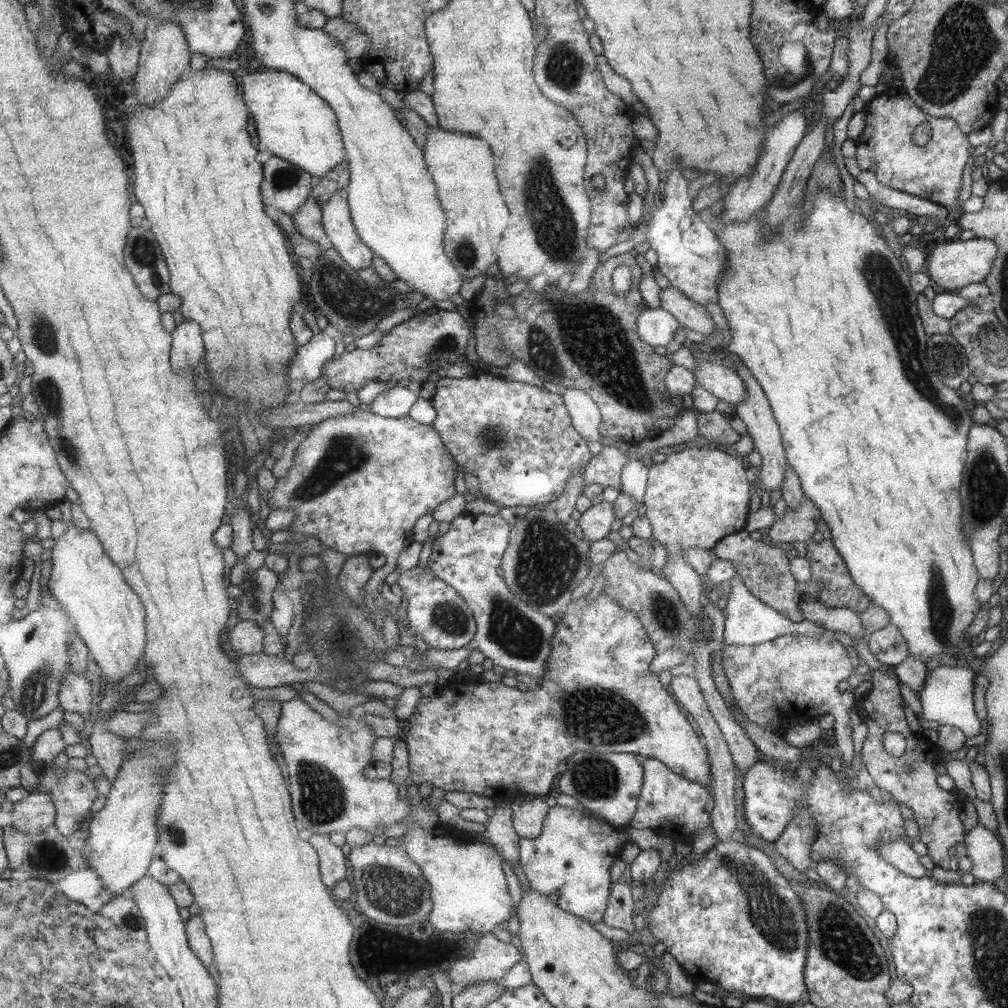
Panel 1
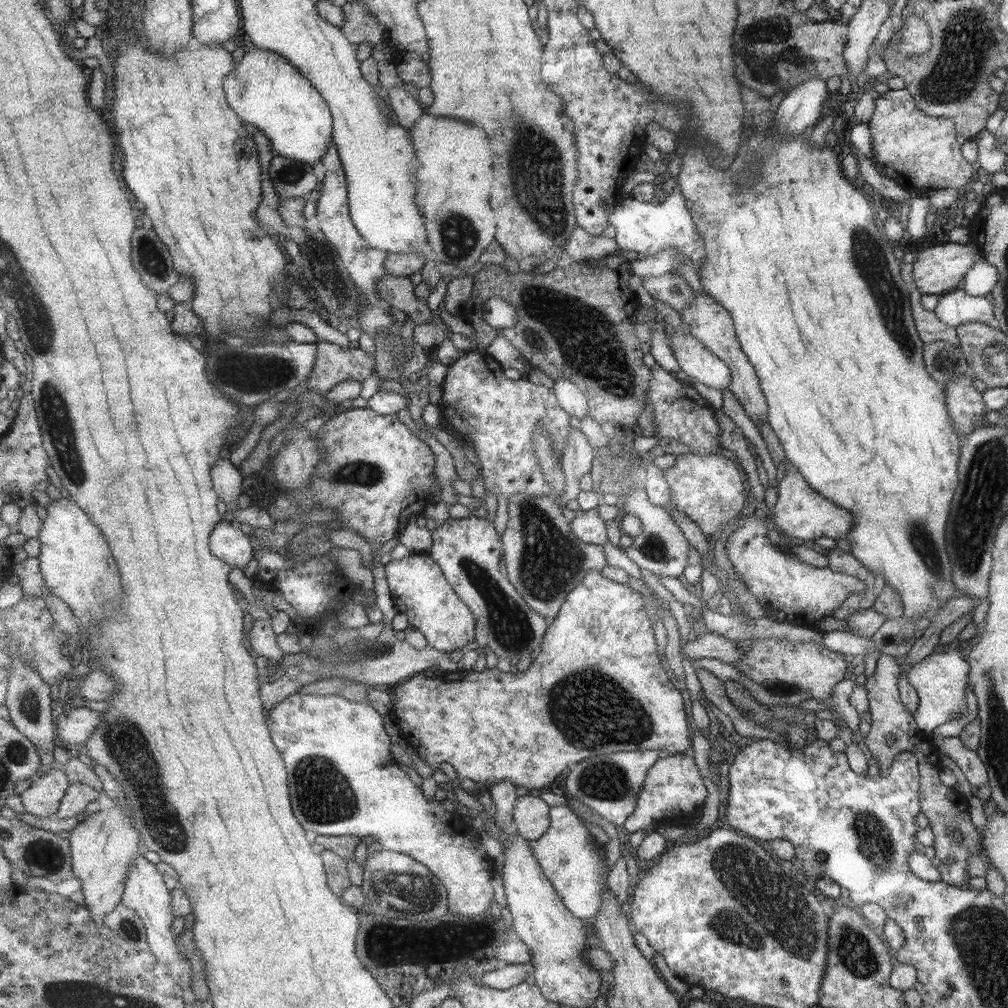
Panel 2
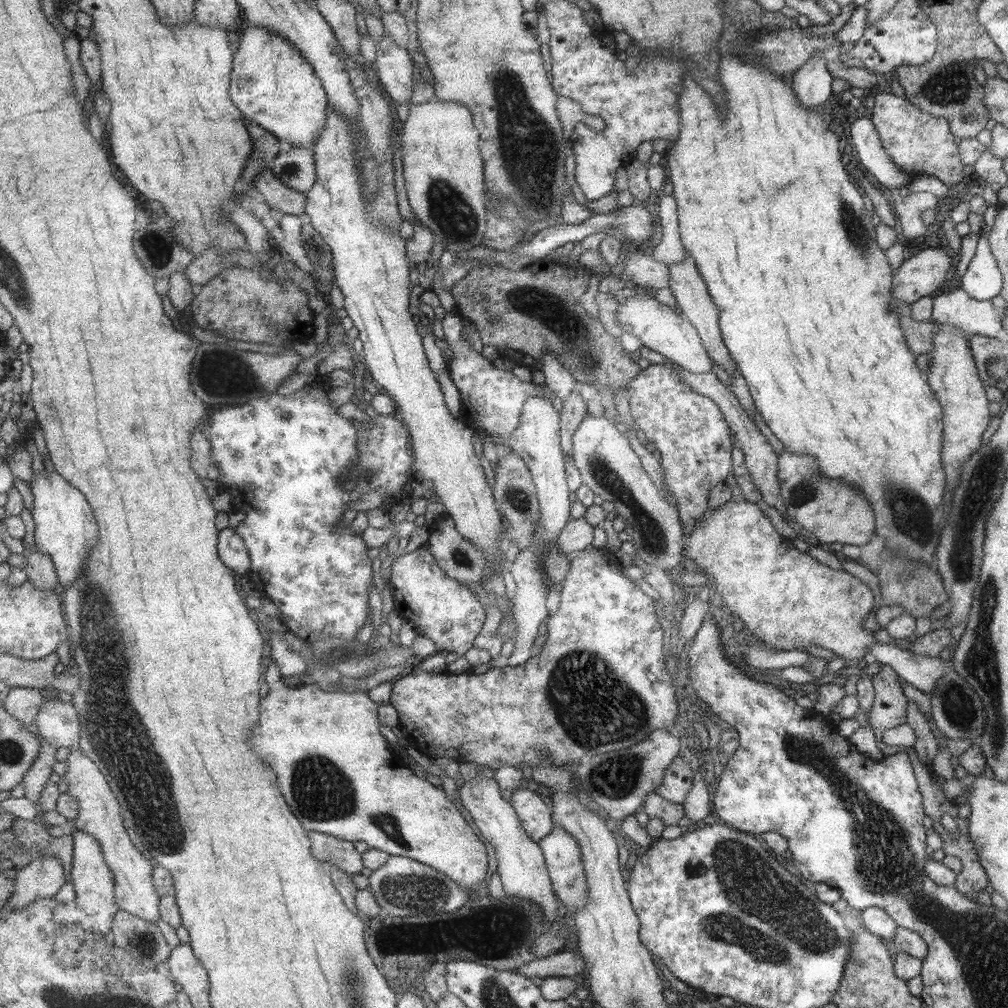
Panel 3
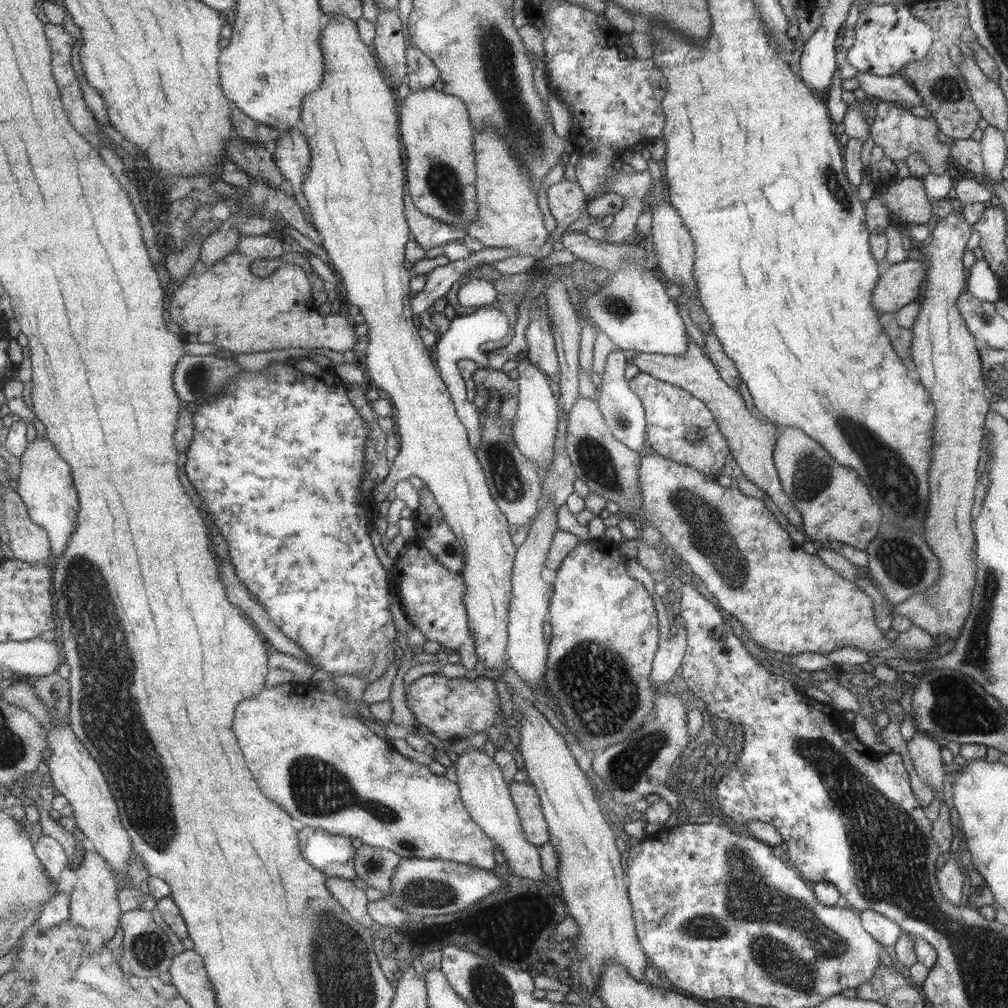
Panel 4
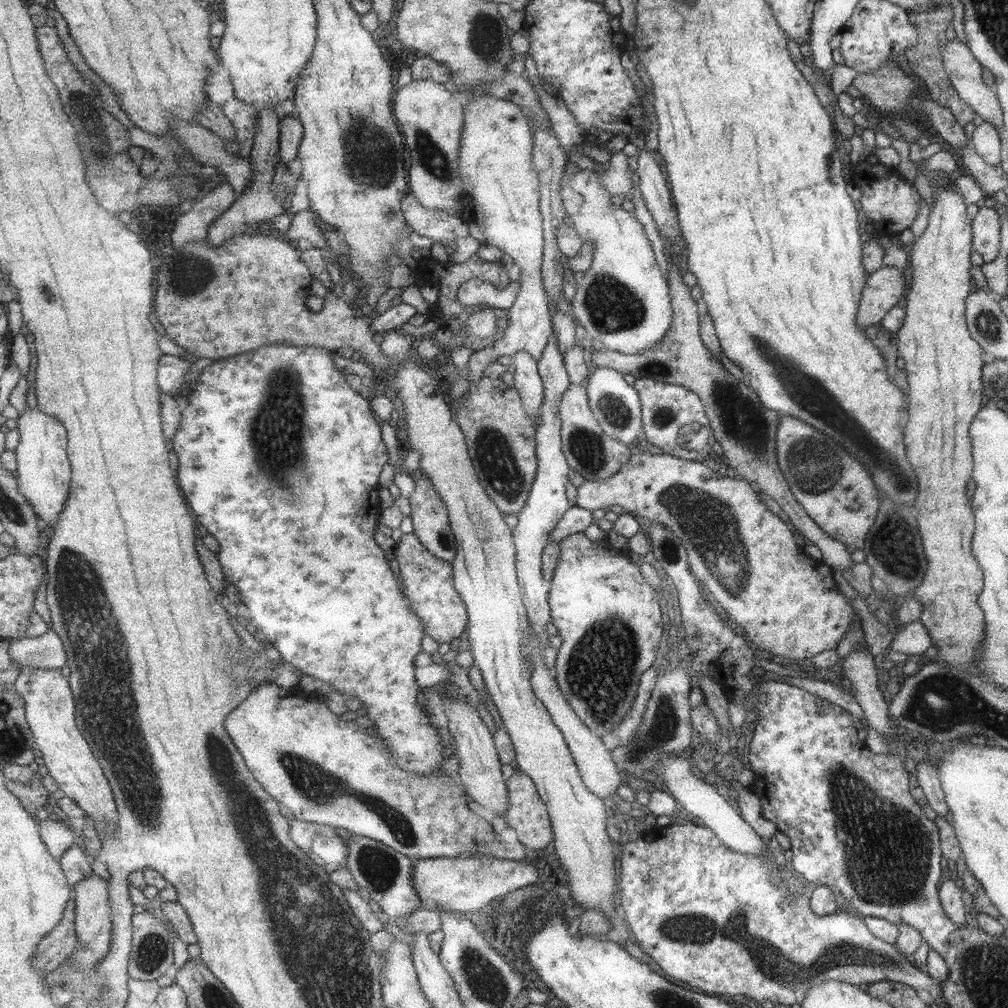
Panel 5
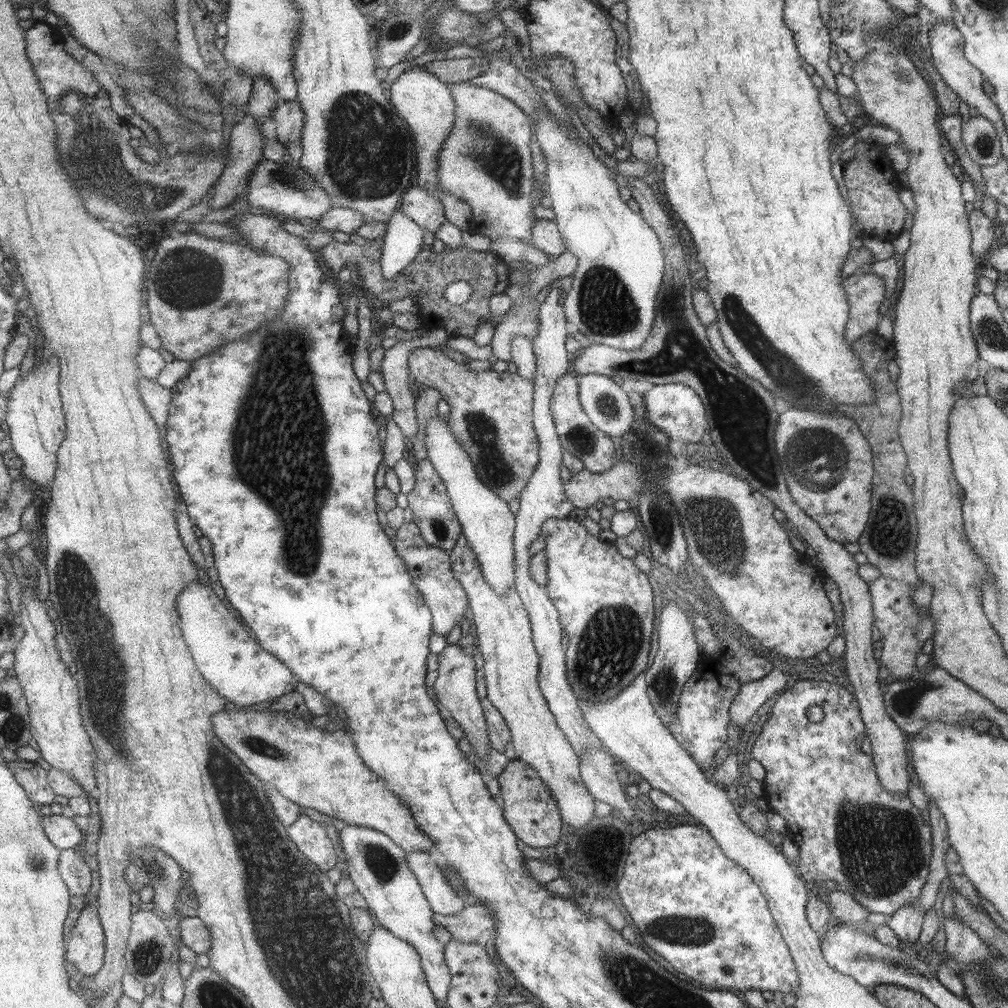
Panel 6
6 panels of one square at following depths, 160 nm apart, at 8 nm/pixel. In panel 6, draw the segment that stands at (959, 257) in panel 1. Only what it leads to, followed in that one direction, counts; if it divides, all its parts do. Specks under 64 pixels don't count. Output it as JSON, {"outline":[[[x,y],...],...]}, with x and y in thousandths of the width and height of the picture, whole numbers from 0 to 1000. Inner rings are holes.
{"outline":[[[852,271],[835,277],[841,295],[841,319],[837,325],[841,340],[868,327],[874,316],[873,304],[878,290],[877,278],[866,272]]]}

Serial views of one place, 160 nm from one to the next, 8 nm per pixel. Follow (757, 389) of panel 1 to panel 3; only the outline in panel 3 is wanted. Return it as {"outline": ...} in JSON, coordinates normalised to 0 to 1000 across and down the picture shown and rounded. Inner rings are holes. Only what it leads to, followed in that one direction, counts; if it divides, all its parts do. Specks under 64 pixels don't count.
{"outline":[[[681,252],[677,260],[662,262],[662,266],[665,268],[663,286],[671,298],[670,305],[684,318],[684,321],[690,325],[690,329],[694,333],[694,337],[700,345],[703,355],[709,358],[711,363],[715,363],[722,372],[728,371],[732,365],[729,363],[729,359],[725,357],[725,352],[716,338],[711,305],[705,294],[703,294],[698,278],[692,271],[688,257]]]}

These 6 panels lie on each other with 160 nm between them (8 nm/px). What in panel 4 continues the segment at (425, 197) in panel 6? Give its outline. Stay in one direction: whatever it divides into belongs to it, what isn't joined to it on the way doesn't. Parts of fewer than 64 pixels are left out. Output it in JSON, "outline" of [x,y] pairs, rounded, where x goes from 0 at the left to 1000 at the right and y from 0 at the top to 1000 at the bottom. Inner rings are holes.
{"outline":[[[407,193],[401,194],[402,218],[406,222],[406,230],[410,232],[411,239],[418,248],[426,248],[431,244],[438,244],[447,238],[456,238],[461,229],[447,223],[439,222],[426,214],[420,213],[409,201]]]}

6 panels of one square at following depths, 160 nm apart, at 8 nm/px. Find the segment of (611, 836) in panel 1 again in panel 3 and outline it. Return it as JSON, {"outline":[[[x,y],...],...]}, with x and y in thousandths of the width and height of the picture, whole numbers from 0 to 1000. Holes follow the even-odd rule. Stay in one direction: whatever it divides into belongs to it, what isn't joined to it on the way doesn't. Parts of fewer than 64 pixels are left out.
{"outline":[[[549,818],[545,827],[540,829],[534,836],[540,848],[544,868],[547,870],[548,881],[553,891],[558,895],[558,904],[567,906],[576,903],[581,893],[583,893],[583,878],[581,877],[574,839],[572,839],[570,833],[569,829],[557,822],[555,818]]]}

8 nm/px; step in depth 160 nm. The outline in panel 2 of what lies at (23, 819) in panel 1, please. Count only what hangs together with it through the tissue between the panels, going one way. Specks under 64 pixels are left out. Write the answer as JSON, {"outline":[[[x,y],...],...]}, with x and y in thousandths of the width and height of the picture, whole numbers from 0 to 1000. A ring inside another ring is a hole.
{"outline":[[[47,764],[19,788],[24,805],[39,812],[56,811],[68,778],[63,764]]]}

